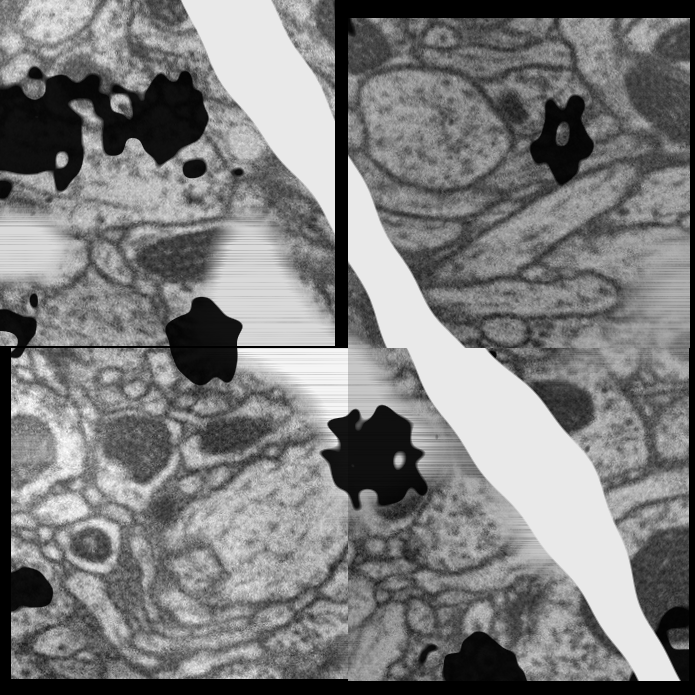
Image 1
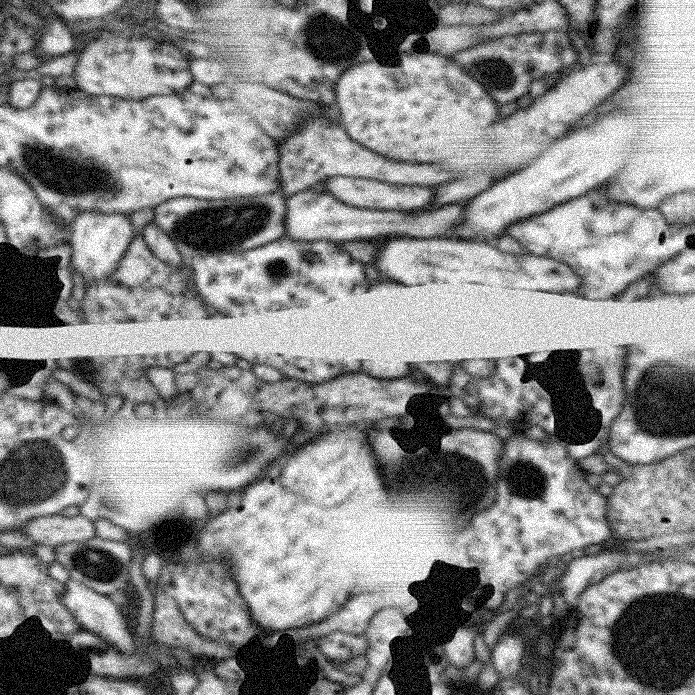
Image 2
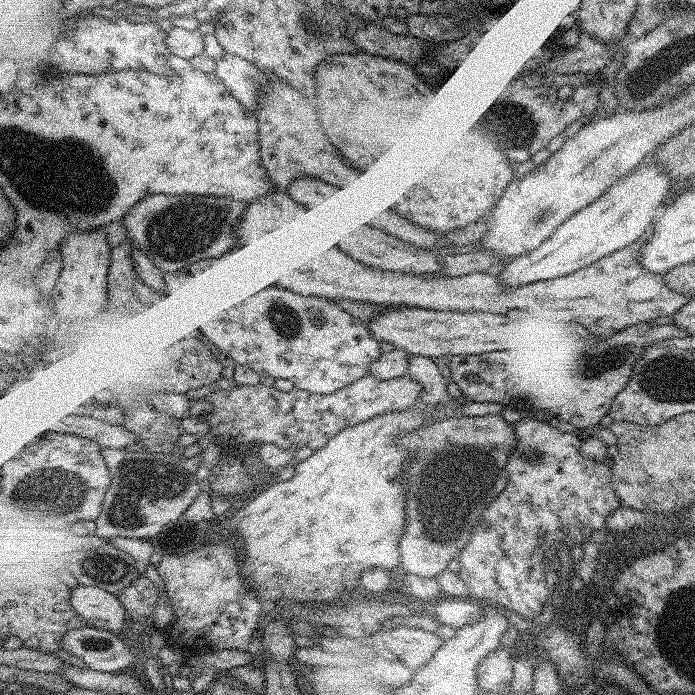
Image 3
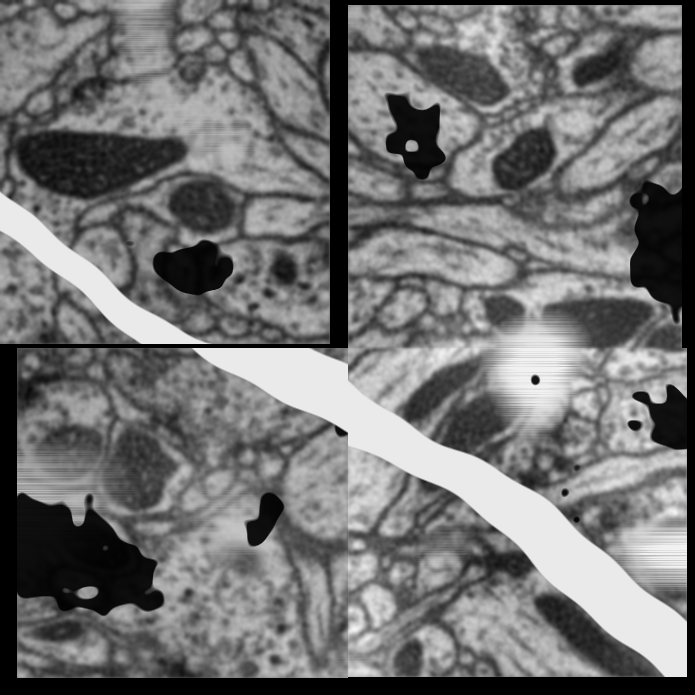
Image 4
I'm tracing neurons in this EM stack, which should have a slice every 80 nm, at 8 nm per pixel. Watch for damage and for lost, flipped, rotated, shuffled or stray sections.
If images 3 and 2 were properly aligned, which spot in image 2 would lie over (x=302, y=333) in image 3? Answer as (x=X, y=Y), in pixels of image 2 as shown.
(x=291, y=281)

